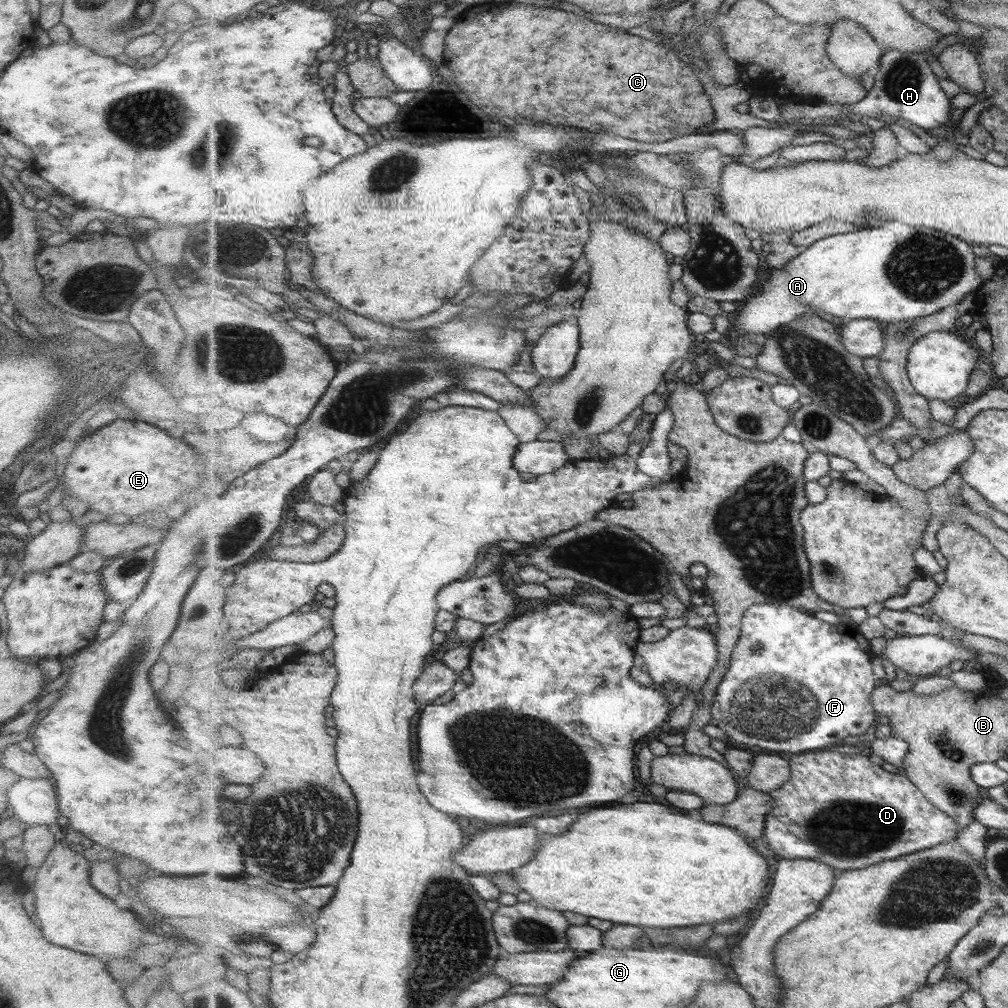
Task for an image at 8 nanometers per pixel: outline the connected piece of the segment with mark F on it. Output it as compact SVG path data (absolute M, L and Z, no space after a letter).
M771 603L750 606L750 609L747 610L746 616L742 620L742 636L733 651L729 672L721 681L721 684L719 684L718 692L714 698L712 723L726 734L727 738L724 741L729 741L731 749L735 748L733 746L735 742L742 742L743 748L737 746L735 749L743 749L755 757L770 753L771 755L780 754L791 757L806 753L807 751L819 751L834 745L843 745L849 738L865 734L869 730L869 726L875 722L875 714L877 712L872 701L872 696L874 696L875 689L879 687L881 682L877 679L875 670L873 670L874 656L869 645L869 639L860 633L857 626L854 627L842 622L831 625L823 622L823 620L819 620L819 618L815 618L811 614L800 612L794 606Z

